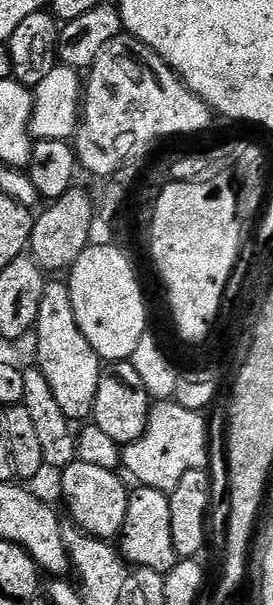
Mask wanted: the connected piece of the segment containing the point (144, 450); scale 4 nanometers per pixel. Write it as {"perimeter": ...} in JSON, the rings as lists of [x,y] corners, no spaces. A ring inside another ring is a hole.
{"perimeter":[[[159,400],[153,404],[147,419],[146,433],[138,441],[127,444],[122,453],[123,466],[143,487],[171,494],[188,472],[205,470],[208,463],[208,433],[201,412],[184,409],[175,400]]]}

